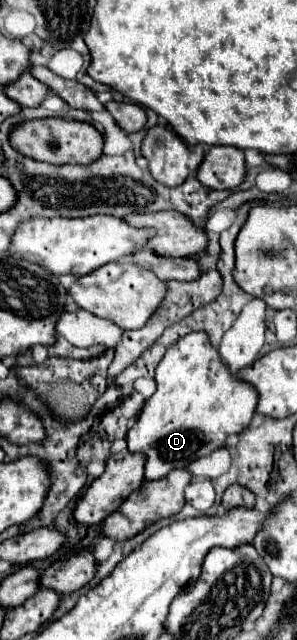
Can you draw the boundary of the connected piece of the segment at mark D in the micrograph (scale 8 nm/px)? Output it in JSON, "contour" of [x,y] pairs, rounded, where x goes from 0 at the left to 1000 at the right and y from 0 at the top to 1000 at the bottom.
{"contour":[[[636,520],[569,542],[522,583],[529,611],[481,633],[461,661],[428,673],[428,702],[488,711],[488,752],[549,748],[582,733],[616,733],[657,717],[758,698],[771,680],[805,680],[845,661],[865,611],[811,598],[704,542],[690,520]]]}

